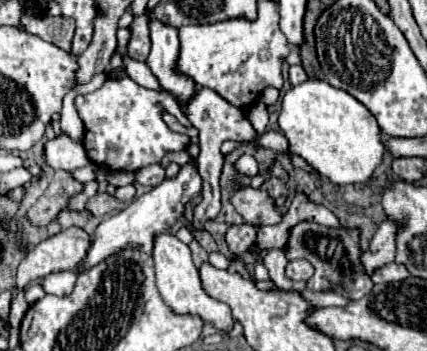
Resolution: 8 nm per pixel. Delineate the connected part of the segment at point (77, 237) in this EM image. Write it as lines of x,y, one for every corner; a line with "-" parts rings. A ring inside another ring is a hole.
80,228
60,230
58,234
42,240
20,262
16,286
22,290
46,274
78,266
78,262
86,256
86,246
90,246
90,236

